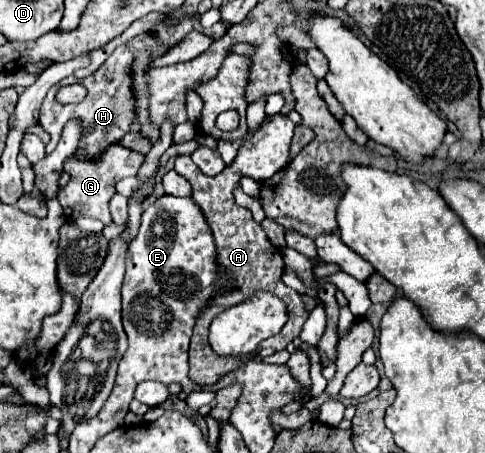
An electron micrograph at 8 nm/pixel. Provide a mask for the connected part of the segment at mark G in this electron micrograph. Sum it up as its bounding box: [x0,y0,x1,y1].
[58,144,144,224]

